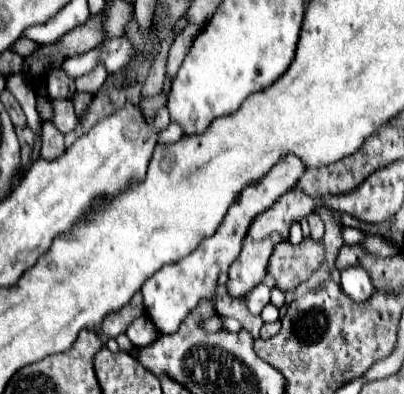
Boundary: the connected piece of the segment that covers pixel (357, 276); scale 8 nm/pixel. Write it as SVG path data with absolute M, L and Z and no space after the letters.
M346 268L342 272L342 290L354 302L366 302L374 294L374 286L370 284L370 276L366 276L364 268Z

